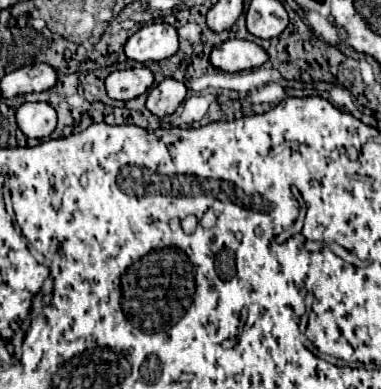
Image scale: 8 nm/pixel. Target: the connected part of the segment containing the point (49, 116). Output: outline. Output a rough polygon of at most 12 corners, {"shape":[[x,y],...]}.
{"shape":[[47,102],[17,108],[17,126],[29,138],[47,138],[57,114]]}

